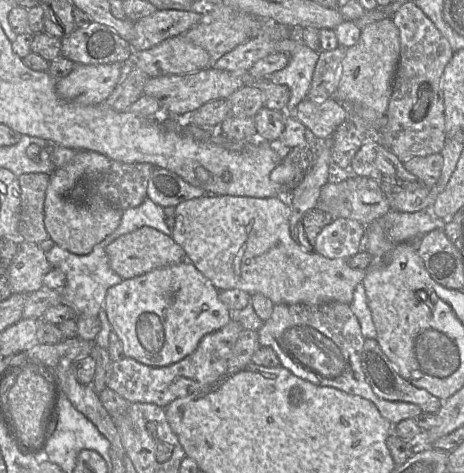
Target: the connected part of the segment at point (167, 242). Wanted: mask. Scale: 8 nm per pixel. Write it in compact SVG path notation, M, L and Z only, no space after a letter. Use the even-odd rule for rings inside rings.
M142 226L118 237L107 246L106 253L109 258L110 267L123 280L186 260L183 248L173 240L171 235L166 235L149 226Z

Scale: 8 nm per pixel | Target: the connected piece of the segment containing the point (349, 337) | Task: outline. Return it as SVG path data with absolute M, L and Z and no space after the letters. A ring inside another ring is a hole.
M336 301L319 305L274 304L272 315L258 330L258 336L261 347L271 347L276 352L280 366L315 385L334 387L370 400L393 426L422 413L416 404L385 400L374 393L361 364L365 338L349 304Z

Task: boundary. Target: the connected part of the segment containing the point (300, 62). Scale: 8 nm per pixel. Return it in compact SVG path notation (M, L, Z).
M301 43L290 54L287 66L268 77L273 83L286 85L290 89L290 99L284 110L286 114L294 114L297 105L307 98L318 59L318 51Z

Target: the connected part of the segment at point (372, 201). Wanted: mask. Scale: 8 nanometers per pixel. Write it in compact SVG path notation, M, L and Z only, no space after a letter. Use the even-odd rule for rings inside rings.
M352 176L343 181L329 181L320 190L317 208L330 214L333 219L353 219L364 226L391 210L389 202L380 190L380 182L368 177Z

